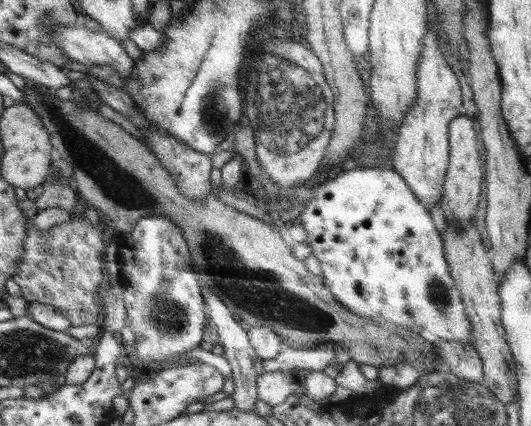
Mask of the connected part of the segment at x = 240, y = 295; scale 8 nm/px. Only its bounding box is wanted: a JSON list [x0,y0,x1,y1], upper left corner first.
[21,79,437,372]

